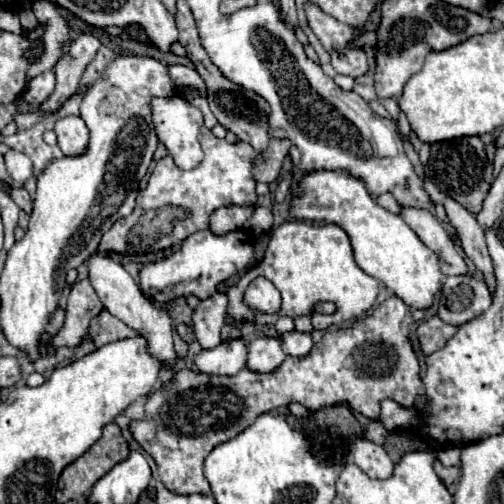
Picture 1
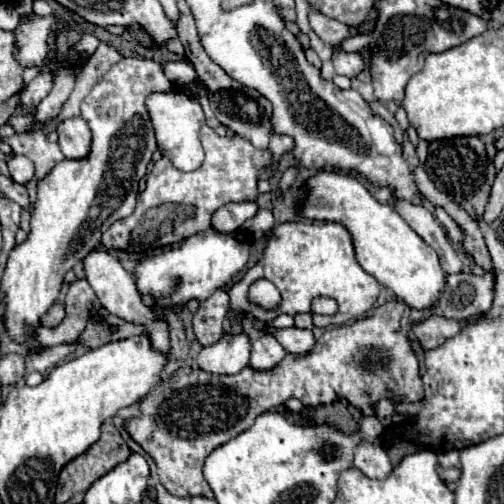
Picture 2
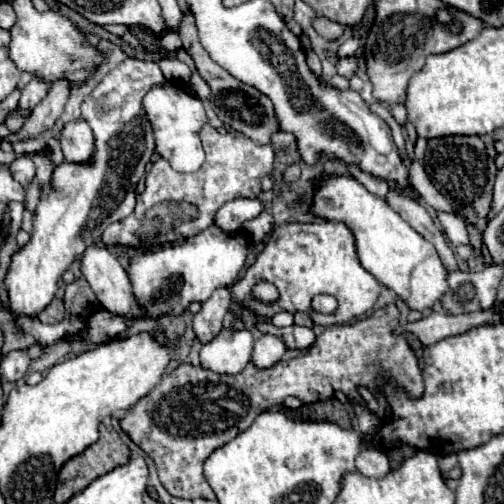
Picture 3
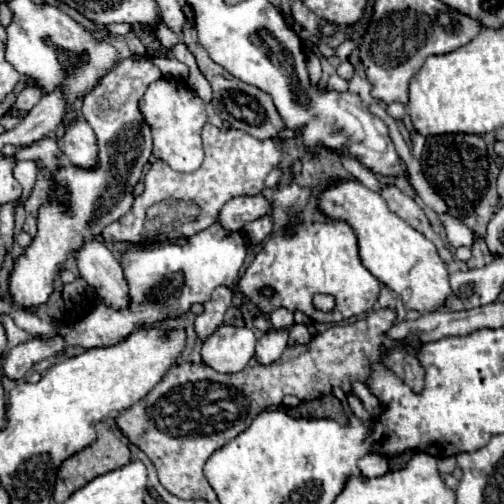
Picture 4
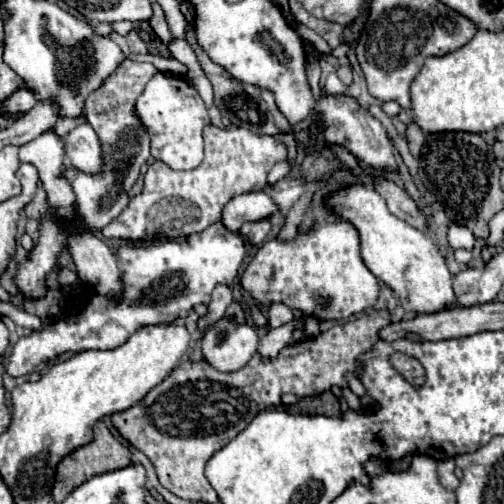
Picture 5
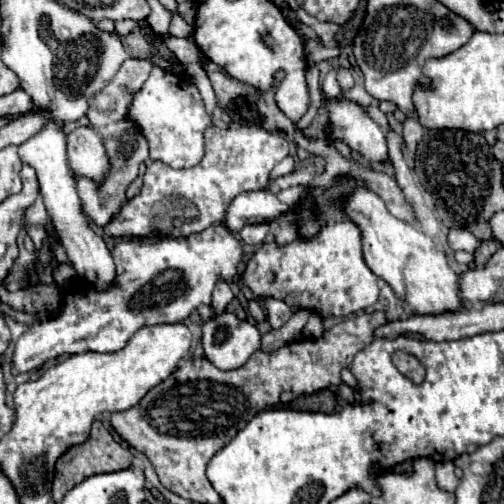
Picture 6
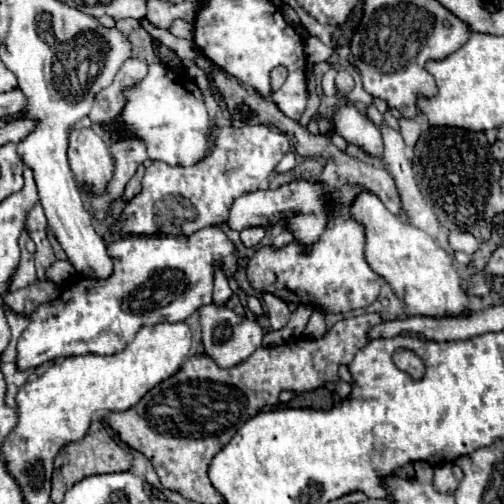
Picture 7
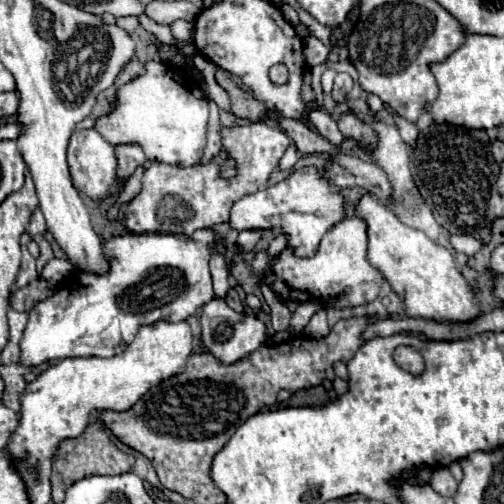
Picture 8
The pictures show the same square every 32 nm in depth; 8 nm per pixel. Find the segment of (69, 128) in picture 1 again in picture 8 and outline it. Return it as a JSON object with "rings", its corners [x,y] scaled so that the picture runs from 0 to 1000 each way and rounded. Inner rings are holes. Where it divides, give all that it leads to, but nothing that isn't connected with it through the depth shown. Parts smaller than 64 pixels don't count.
{"rings":[[[179,254],[179,258],[147,258],[143,262],[139,286],[135,286],[135,329],[139,329],[147,369],[159,377],[159,385],[175,389],[179,397],[187,397],[187,401],[202,397],[202,393],[218,389],[218,381],[226,377],[226,361],[230,361],[226,294],[187,254]]]}

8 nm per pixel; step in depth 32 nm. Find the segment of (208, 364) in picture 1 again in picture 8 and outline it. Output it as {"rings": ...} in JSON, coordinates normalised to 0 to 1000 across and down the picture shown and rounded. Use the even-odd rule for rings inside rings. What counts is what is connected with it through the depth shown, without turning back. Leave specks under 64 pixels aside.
{"rings":[[[425,591],[401,611],[397,643],[401,643],[401,679],[409,694],[421,698],[421,706],[429,706],[429,714],[437,714],[440,722],[464,722],[468,714],[480,714],[484,706],[492,706],[496,698],[516,690],[516,683],[528,679],[528,667],[520,667],[524,647],[508,627],[472,623],[460,611],[452,611],[444,595],[433,591]]]}

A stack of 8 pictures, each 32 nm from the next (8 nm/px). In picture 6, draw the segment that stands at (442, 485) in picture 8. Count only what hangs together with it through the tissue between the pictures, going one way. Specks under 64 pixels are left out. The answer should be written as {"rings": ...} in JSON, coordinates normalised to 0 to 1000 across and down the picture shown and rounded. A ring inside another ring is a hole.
{"rings":[[[889,913],[889,917],[877,917],[877,921],[865,921],[865,952],[869,952],[869,964],[889,972],[889,976],[901,976],[905,964],[909,964],[909,948],[901,940],[901,917]]]}

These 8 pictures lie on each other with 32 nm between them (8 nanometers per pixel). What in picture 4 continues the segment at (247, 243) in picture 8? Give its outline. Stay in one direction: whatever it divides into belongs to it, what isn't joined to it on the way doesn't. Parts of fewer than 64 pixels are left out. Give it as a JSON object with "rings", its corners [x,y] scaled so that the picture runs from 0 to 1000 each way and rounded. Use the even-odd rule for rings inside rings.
{"rings":[[[524,425],[500,440],[488,440],[484,444],[484,464],[492,464],[492,472],[512,484],[512,480],[524,480],[524,472],[536,464],[540,456],[540,429],[536,425]]]}

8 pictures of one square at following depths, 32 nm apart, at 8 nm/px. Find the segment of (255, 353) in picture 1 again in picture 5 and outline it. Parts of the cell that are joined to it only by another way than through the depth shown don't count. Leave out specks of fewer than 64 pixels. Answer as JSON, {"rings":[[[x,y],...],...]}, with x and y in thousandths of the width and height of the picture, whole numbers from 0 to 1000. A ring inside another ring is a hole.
{"rings":[[[579,635],[575,643],[563,643],[548,655],[532,655],[532,663],[524,671],[516,671],[516,683],[512,683],[512,702],[524,710],[524,714],[540,714],[540,706],[552,706],[556,702],[556,690],[563,690],[567,683],[575,683],[575,671],[579,671],[579,655],[599,647],[599,639],[591,635]]]}

